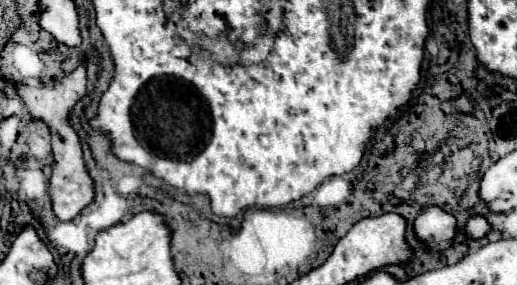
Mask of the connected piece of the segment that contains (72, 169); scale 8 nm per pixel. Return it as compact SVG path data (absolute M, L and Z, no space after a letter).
M87 61L79 65L73 73L65 75L57 83L43 83L43 89L33 87L33 85L17 85L17 93L23 97L27 103L29 111L33 117L43 119L53 137L53 155L55 155L55 165L53 165L53 175L51 175L51 199L53 199L53 211L61 221L71 221L77 217L87 205L93 203L95 199L95 181L89 175L89 169L83 161L83 149L81 149L81 137L73 129L69 115L73 107L81 101L81 97L87 95Z

